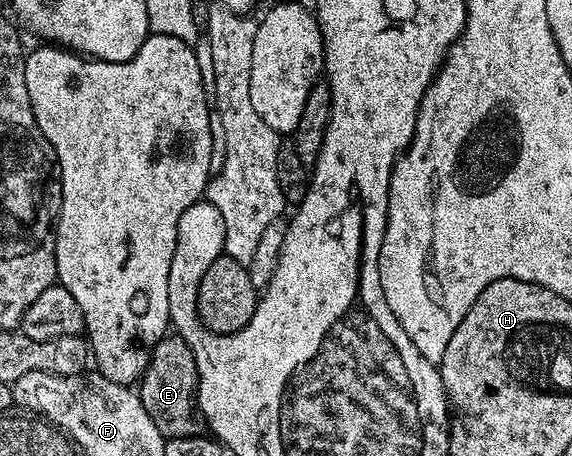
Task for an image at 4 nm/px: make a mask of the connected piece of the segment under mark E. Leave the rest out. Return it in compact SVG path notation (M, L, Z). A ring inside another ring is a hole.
M177 334L163 336L150 353L150 361L136 391L142 399L144 410L148 410L148 418L156 422L156 430L160 430L162 436L175 440L203 435L204 421L198 411L198 367L184 338Z

